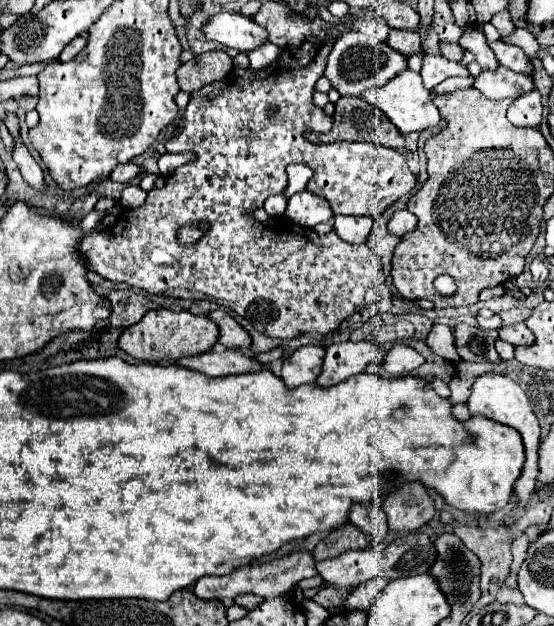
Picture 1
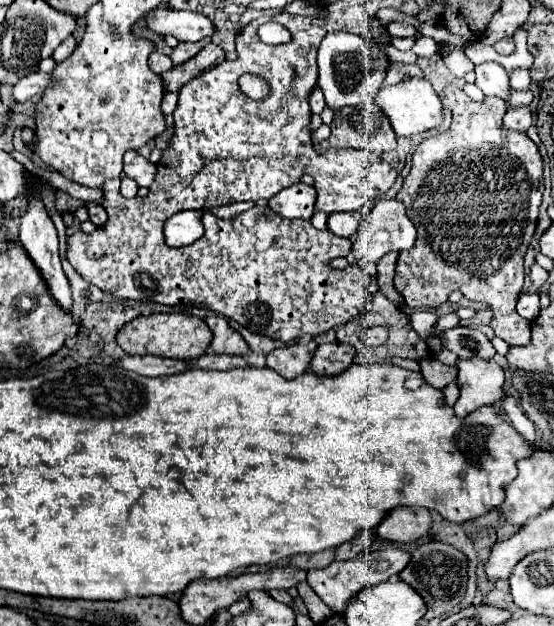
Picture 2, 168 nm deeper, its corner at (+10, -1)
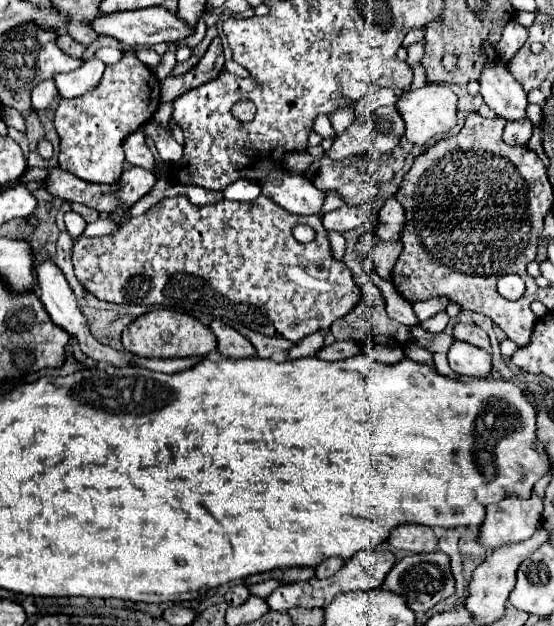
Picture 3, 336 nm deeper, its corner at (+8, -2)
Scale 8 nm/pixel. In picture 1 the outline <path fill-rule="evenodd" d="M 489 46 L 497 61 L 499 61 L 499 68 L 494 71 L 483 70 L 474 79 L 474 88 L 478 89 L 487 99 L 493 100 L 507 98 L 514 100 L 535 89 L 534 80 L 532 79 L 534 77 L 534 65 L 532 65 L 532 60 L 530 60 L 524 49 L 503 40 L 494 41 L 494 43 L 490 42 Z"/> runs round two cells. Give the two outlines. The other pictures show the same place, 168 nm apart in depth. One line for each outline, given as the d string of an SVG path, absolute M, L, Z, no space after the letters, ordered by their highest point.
M503 40L490 42L489 46L499 61L499 66L511 69L513 73L521 74L521 76L531 79L534 77L534 65L532 65L532 60L524 49Z
M499 66L494 71L483 70L473 83L473 87L484 97L493 100L507 98L514 100L535 89L533 79L513 73L504 66Z

